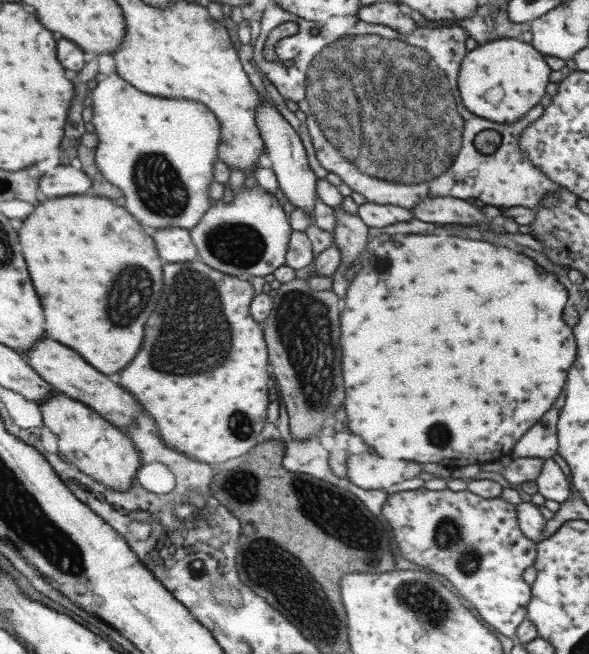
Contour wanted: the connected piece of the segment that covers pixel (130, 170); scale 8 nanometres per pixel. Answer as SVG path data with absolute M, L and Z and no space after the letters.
M101 71L98 76L94 78L95 86L92 90L92 109L94 111L94 118L90 124L91 131L98 137L98 146L96 148L95 162L99 170L108 179L108 182L114 186L118 186L124 193L126 198L126 208L128 212L138 220L142 227L148 230L168 229L173 227L182 227L190 231L196 224L199 224L200 218L206 214L208 208L212 206L212 199L210 198L210 183L214 182L214 168L219 160L218 146L222 140L222 130L220 122L217 121L216 116L204 105L193 100L186 99L168 99L161 97L154 97L148 94L143 94L135 86L126 82L116 71L108 74L103 74Z

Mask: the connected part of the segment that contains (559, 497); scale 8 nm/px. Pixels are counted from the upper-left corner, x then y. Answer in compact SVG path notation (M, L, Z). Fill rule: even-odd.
M545 459L544 466L538 474L538 478L534 480L538 486L537 492L542 494L548 500L556 502L566 502L570 498L570 484L568 477L564 476L560 465L554 462L554 459Z

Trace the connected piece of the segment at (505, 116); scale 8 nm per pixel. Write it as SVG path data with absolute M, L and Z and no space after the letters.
M504 38L472 50L460 68L458 88L464 106L492 123L513 124L540 105L550 84L552 69L544 55L521 38Z

